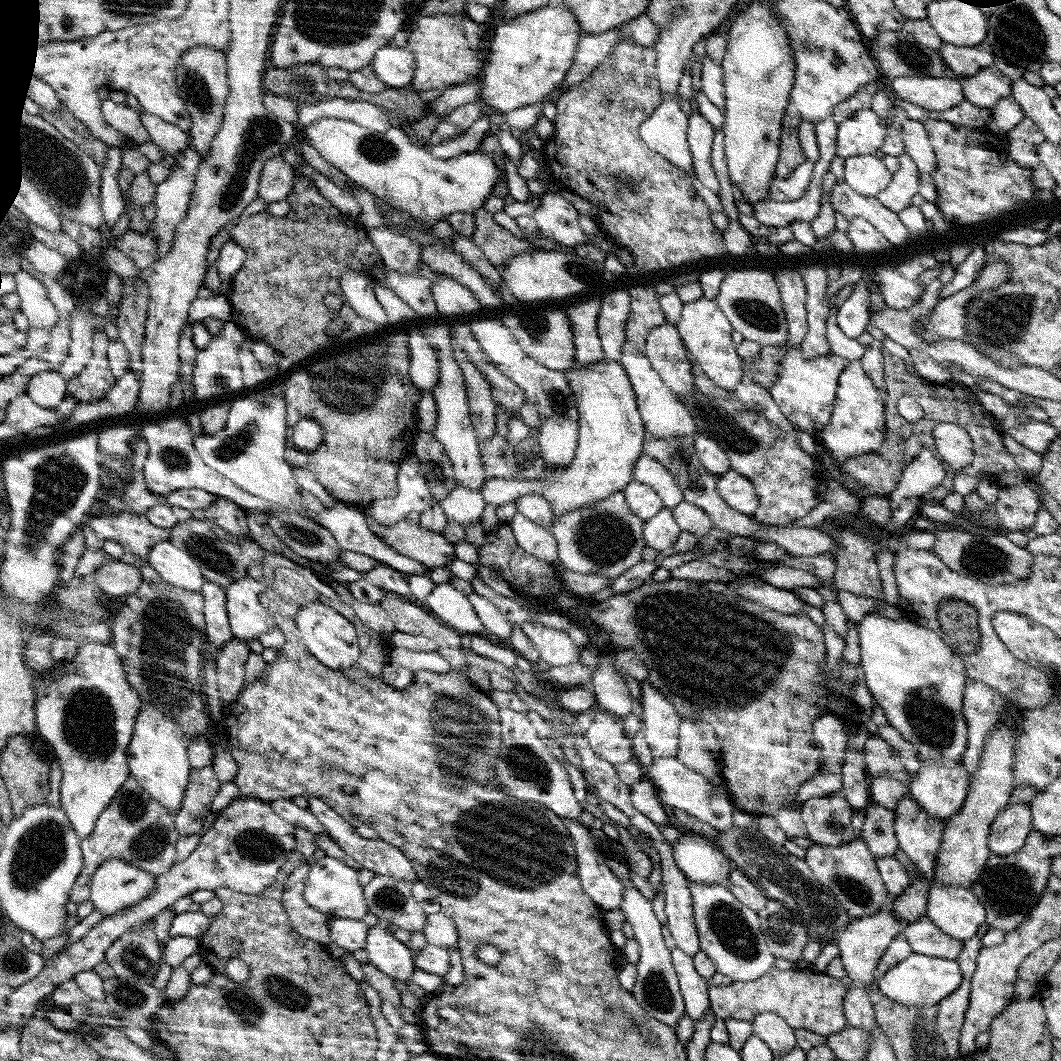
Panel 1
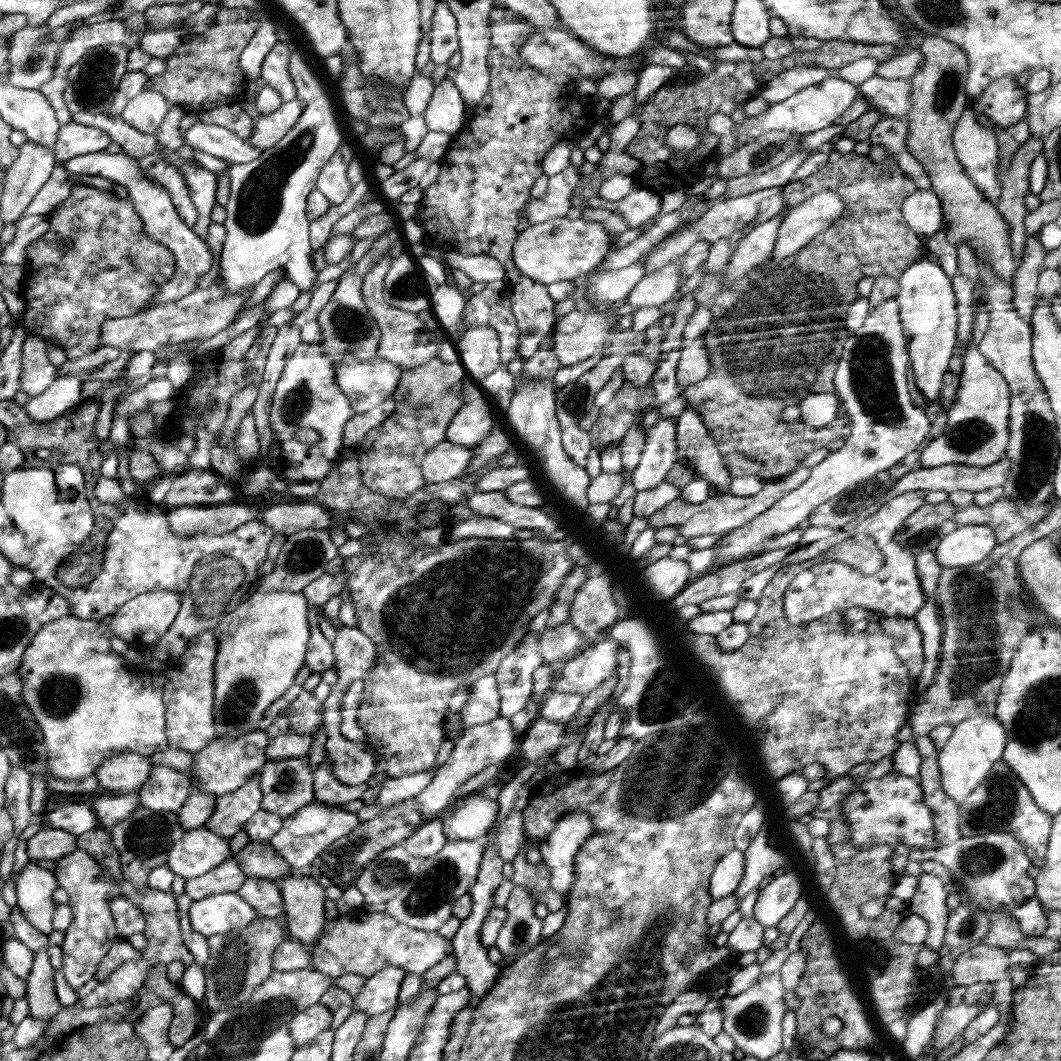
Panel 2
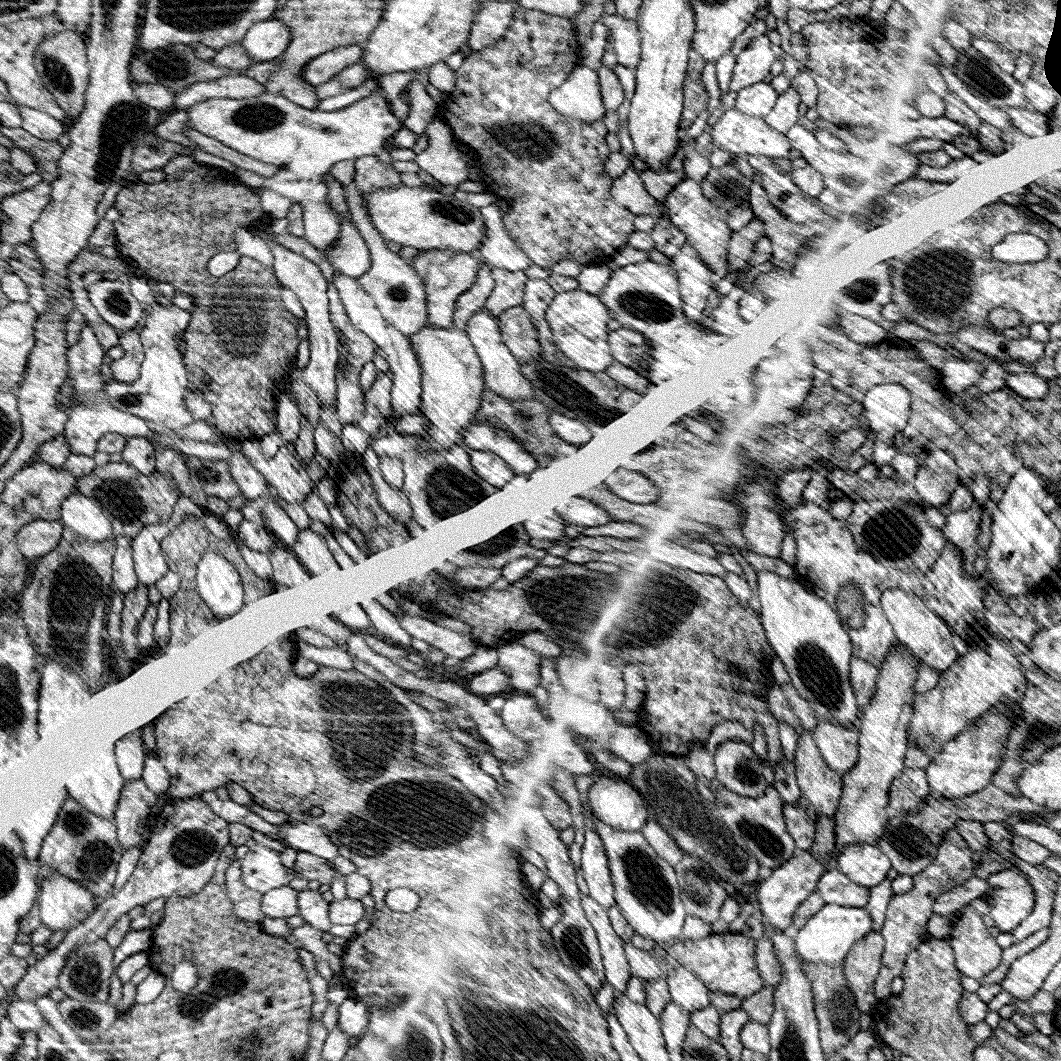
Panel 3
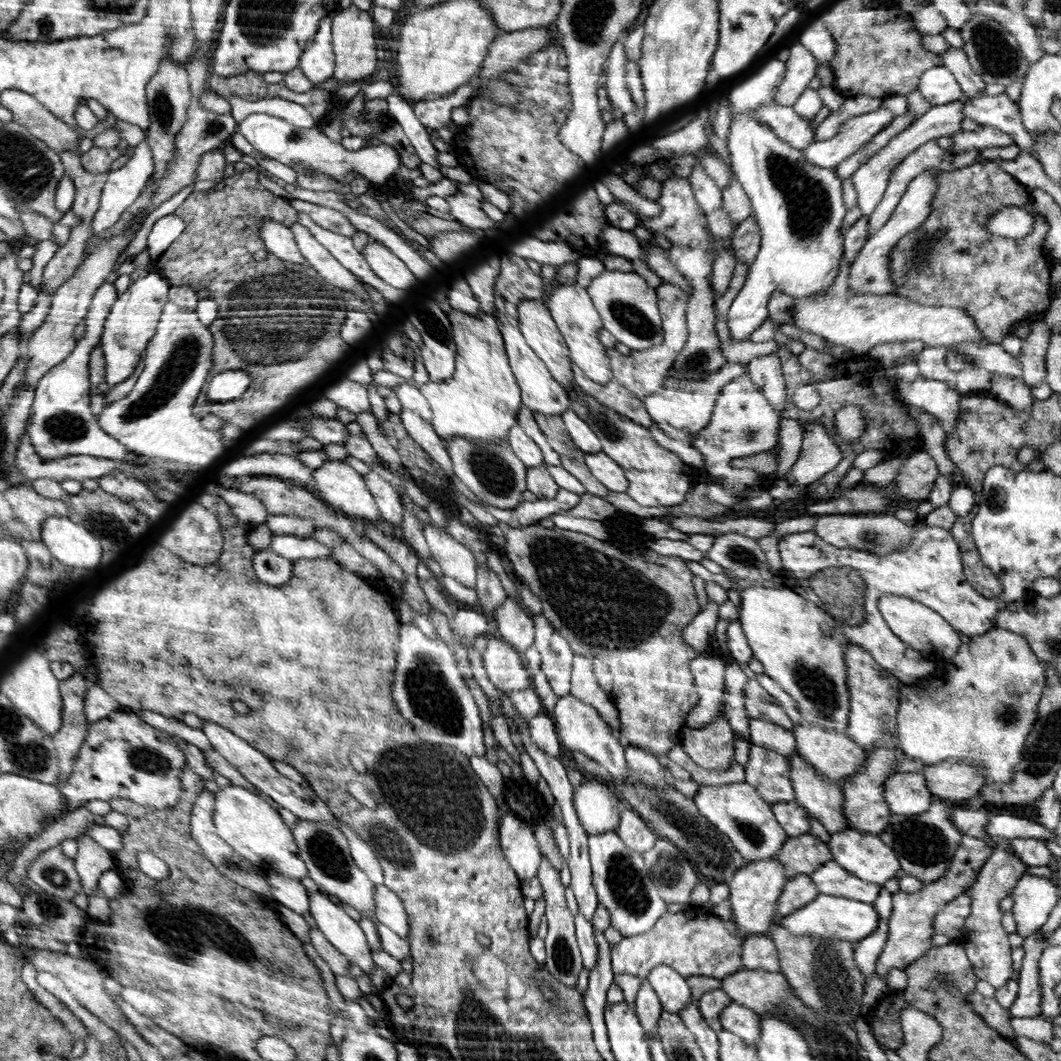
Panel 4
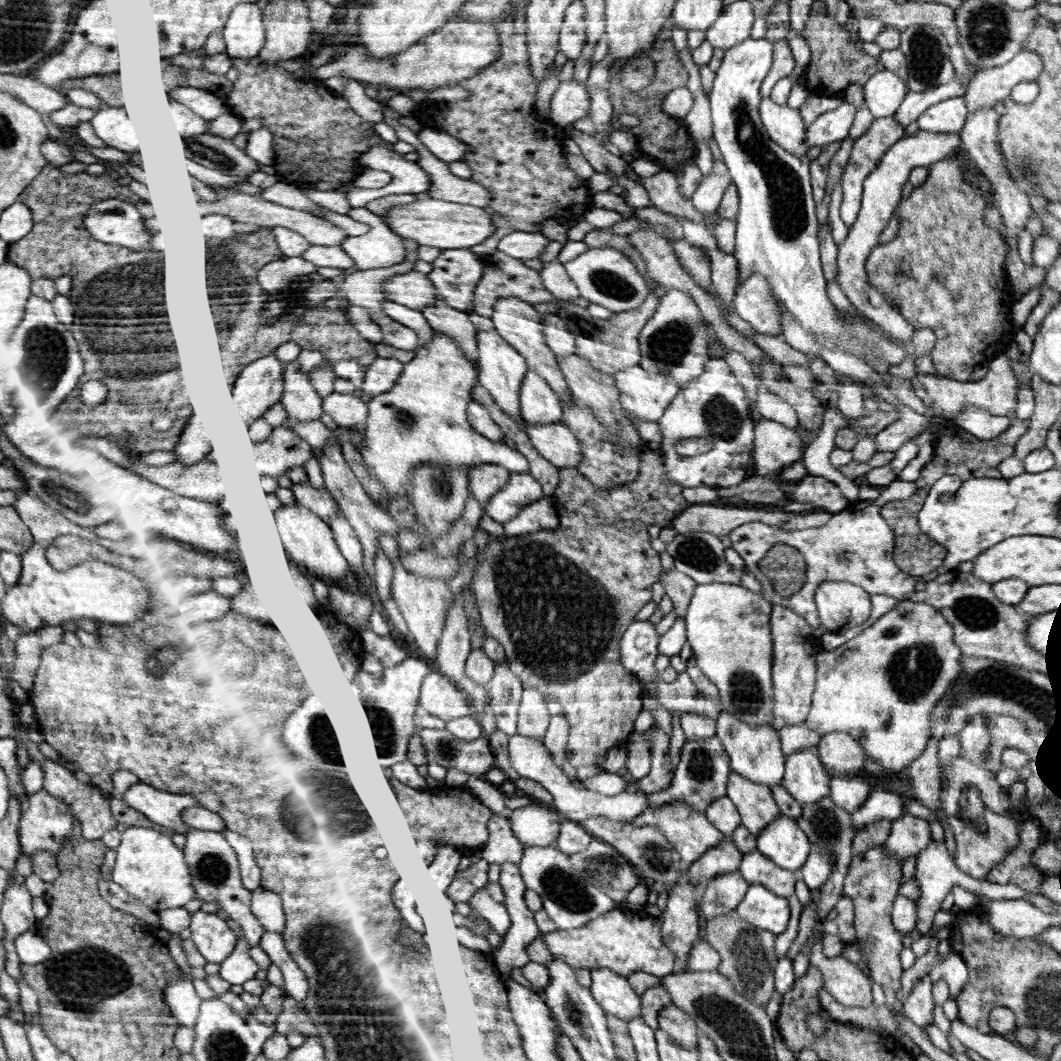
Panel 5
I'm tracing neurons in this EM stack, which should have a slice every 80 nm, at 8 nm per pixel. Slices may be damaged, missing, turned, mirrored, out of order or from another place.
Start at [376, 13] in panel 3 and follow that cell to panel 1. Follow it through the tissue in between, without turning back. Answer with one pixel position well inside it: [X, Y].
[443, 56]

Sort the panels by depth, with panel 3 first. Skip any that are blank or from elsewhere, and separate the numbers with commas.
3, 1, 4, 2, 5

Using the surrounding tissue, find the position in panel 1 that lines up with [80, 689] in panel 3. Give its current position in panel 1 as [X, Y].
[175, 721]

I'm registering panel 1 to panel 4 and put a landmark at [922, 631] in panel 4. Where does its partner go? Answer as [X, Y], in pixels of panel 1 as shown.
[1037, 650]

